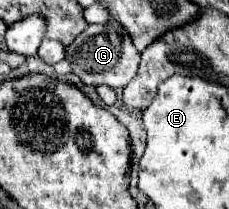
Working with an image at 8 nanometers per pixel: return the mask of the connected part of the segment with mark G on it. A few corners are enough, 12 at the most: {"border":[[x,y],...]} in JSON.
{"border":[[118,22],[88,26],[66,60],[84,86],[124,88],[140,52]]}

